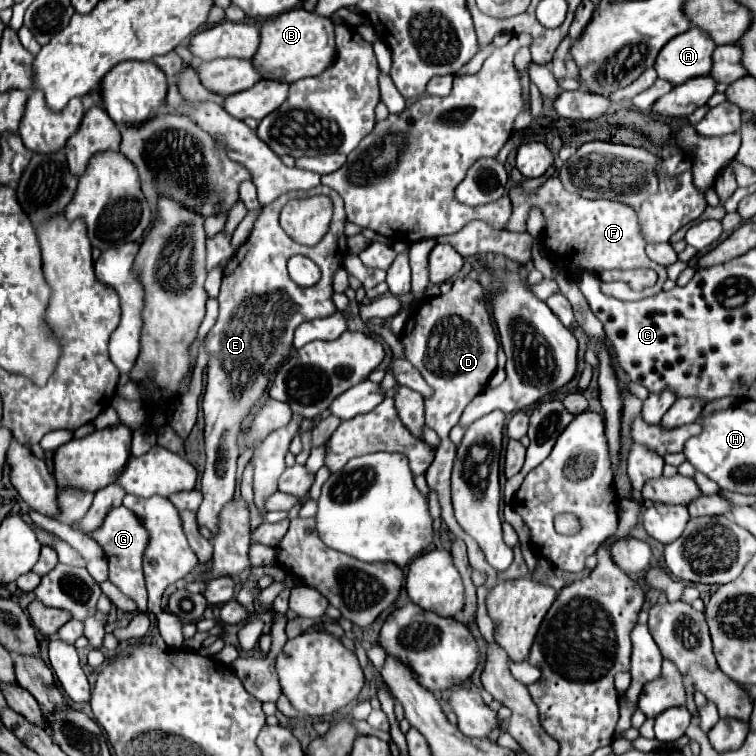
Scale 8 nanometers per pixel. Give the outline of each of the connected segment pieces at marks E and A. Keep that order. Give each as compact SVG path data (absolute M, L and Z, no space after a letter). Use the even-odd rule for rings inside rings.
M318 185L310 191L286 193L278 197L276 203L270 203L262 209L248 241L236 251L234 259L224 269L222 289L218 295L218 321L202 341L208 353L208 385L202 403L206 419L206 469L200 479L202 503L198 509L198 525L206 525L212 536L217 535L220 527L220 511L230 503L230 499L234 499L236 491L240 423L266 391L272 373L276 373L278 365L282 365L282 361L286 361L286 357L290 355L294 329L304 321L330 317L336 313L336 307L332 303L332 273L344 265L344 257L348 255L344 221L346 215L342 199L332 189L326 189L326 185ZM316 195L330 197L334 215L322 241L308 247L290 239L286 231L280 227L278 217L288 201L308 199ZM296 253L310 257L320 267L322 277L316 285L300 287L290 279L286 271L286 261L290 255Z
M692 27L664 45L654 63L654 69L658 71L658 77L680 85L686 79L712 71L714 49L716 43L712 37L706 31L702 33L702 29Z

